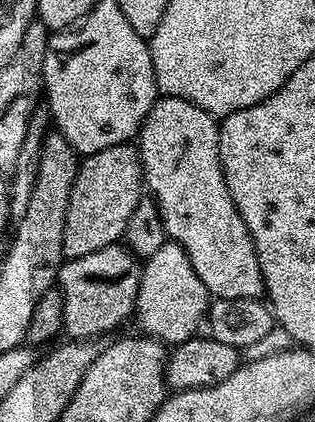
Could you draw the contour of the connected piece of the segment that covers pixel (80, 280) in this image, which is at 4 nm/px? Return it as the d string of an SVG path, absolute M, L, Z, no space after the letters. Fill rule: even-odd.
M124 244L62 260L56 288L63 295L63 329L73 339L101 339L134 316L142 262Z

